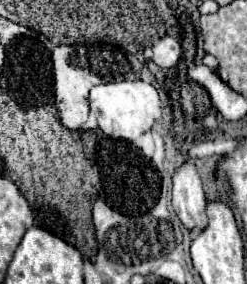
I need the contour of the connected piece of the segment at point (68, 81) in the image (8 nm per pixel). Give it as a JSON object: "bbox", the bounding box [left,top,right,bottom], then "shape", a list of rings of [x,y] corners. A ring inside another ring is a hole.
{"bbox":[53,45,103,129],"shape":[[[57,45],[53,49],[55,71],[55,101],[61,123],[69,129],[81,129],[89,115],[87,95],[93,85],[103,83],[103,77],[95,69],[83,69],[75,65],[75,45]]]}

